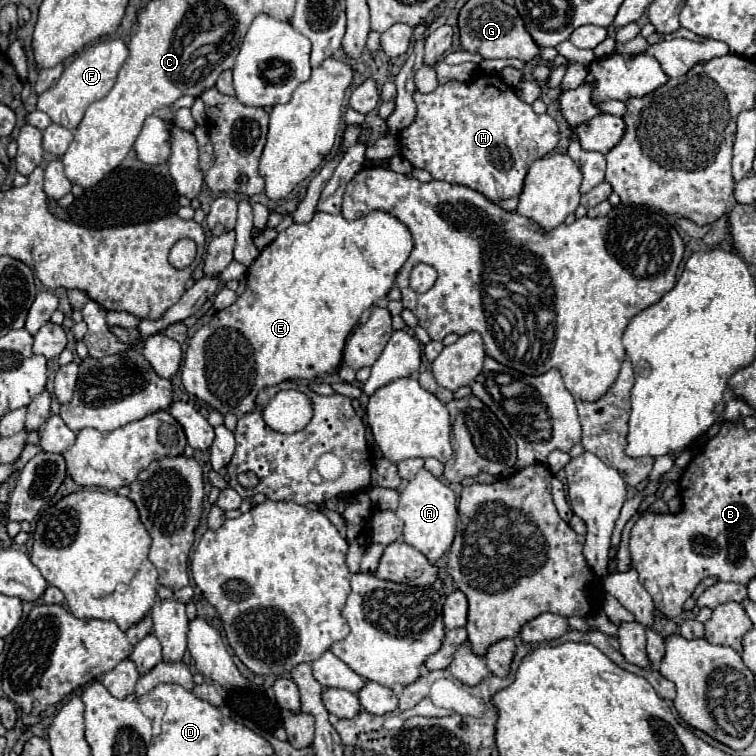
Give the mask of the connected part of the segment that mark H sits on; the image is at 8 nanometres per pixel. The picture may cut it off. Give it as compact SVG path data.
M482 73L480 77L462 83L452 79L448 83L438 85L432 93L420 93L416 89L412 97L416 103L416 117L398 135L402 157L406 157L414 167L430 171L434 179L466 185L474 191L480 191L494 203L518 197L522 193L530 163L544 157L558 145L556 121L548 113L534 113L532 105L520 101L514 89L510 89L500 79L500 75Z

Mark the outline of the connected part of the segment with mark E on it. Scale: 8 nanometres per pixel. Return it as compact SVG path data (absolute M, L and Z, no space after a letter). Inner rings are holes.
M372 211L354 221L346 221L342 215L314 213L312 221L290 225L248 267L246 291L238 301L218 311L210 323L194 333L184 355L182 385L222 415L244 415L254 409L254 397L264 387L286 379L316 379L338 369L344 341L358 325L362 311L388 295L412 249L414 241L408 227L386 211Z

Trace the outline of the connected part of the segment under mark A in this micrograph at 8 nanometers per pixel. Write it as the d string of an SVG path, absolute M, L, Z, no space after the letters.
M420 469L418 475L408 481L406 489L400 495L400 505L396 509L396 515L404 521L404 541L416 547L420 553L424 553L432 563L438 561L450 549L458 519L456 495L430 471Z

